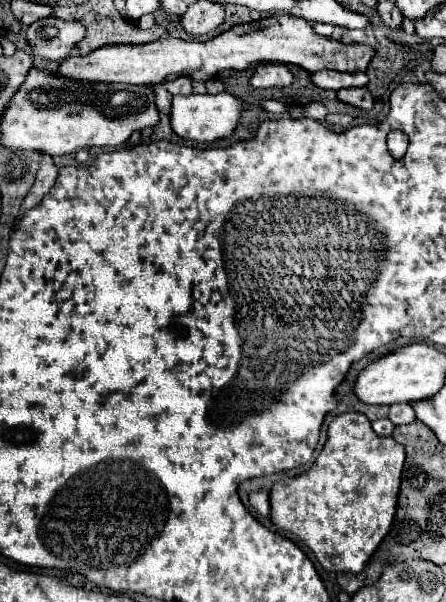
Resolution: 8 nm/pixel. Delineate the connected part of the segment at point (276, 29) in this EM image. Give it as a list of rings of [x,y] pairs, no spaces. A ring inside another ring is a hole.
[[[271,16],[259,22],[239,24],[229,28],[207,42],[159,38],[147,44],[113,44],[101,46],[85,56],[67,56],[61,60],[55,76],[81,82],[123,82],[123,84],[159,84],[171,80],[171,76],[189,76],[193,80],[207,82],[225,68],[247,70],[259,62],[297,64],[309,72],[337,70],[337,72],[365,72],[375,48],[369,44],[343,44],[319,36],[307,20],[297,16]]]

